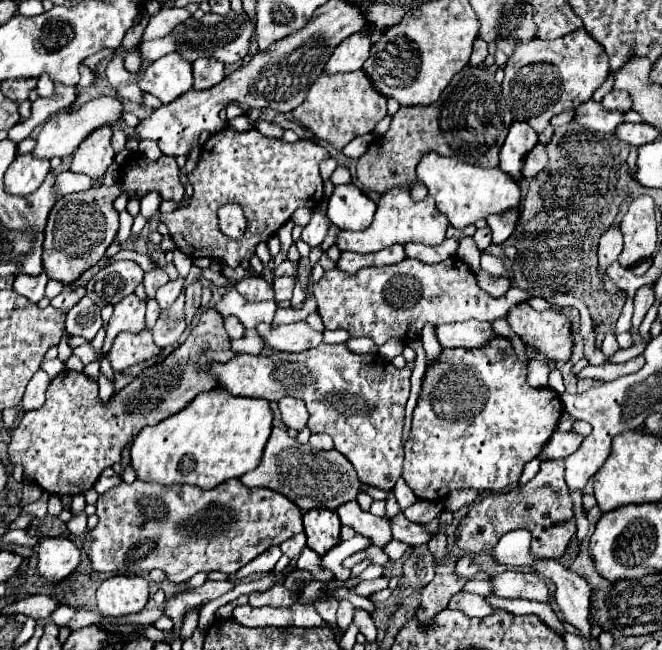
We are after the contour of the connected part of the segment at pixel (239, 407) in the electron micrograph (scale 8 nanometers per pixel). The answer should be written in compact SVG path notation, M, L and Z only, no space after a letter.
M223 388L197 394L181 412L161 420L155 426L145 426L137 434L137 438L131 444L131 462L137 472L137 480L157 482L165 486L191 484L191 486L209 490L229 478L241 478L243 474L247 474L259 464L265 442L271 434L271 424L273 424L273 412L267 400L231 396Z

